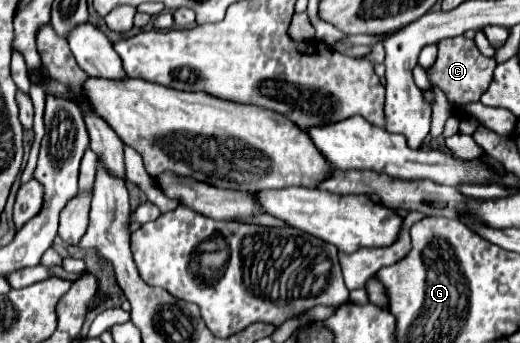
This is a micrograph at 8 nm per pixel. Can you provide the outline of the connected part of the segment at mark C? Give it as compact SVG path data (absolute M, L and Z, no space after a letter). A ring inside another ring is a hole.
M456 36L438 42L438 60L430 68L428 78L430 82L436 82L440 86L440 90L448 96L452 104L460 108L468 102L480 100L480 96L486 92L493 80L494 68L496 68L496 60L482 56L474 40L468 40L466 36Z

